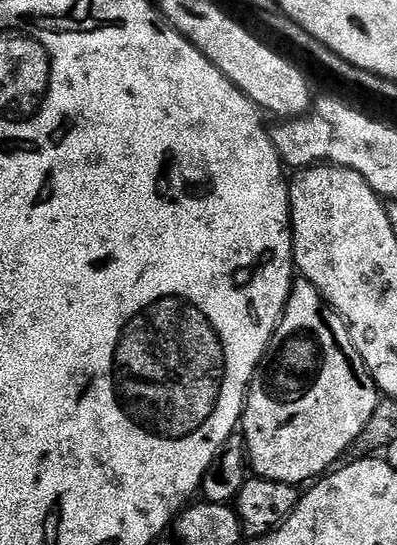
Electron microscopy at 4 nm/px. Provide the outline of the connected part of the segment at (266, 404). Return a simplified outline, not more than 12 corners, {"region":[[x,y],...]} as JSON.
{"region":[[296,279],[247,388],[250,471],[296,486],[380,399],[347,323]]}

